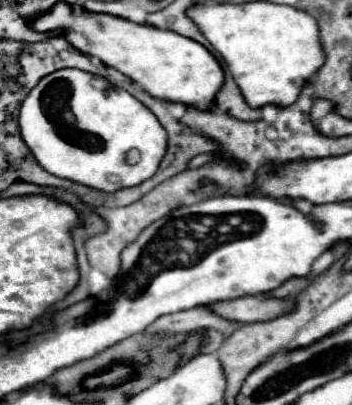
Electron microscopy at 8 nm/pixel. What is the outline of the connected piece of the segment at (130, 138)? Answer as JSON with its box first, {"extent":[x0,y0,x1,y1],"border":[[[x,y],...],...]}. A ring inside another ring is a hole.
{"extent":[20,69,166,191],"border":[[[60,69],[42,77],[40,83],[28,93],[20,109],[20,129],[26,145],[34,153],[36,161],[52,175],[64,177],[100,191],[116,191],[124,187],[134,187],[152,177],[166,153],[166,131],[156,119],[156,115],[144,107],[136,97],[128,91],[114,87],[104,77],[86,73],[82,69]],[[70,113],[74,117],[74,129],[84,135],[92,135],[94,139],[72,139],[70,135]],[[130,149],[140,151],[140,161],[136,165],[126,165],[126,153]]]}

